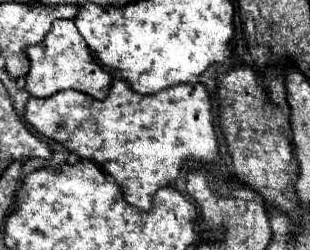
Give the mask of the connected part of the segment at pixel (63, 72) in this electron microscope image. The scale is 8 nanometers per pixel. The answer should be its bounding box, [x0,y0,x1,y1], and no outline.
[27,19,111,99]

